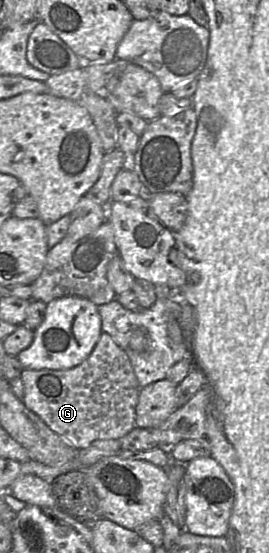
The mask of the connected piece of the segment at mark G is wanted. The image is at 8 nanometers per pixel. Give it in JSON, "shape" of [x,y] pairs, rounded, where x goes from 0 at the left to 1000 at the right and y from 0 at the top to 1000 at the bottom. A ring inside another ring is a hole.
{"shape":[[[387,600],[372,606],[364,620],[335,644],[297,660],[253,669],[89,669],[74,685],[89,694],[89,718],[82,722],[89,732],[112,743],[145,752],[197,781],[227,788],[245,799],[283,812],[327,810],[346,799],[364,796],[442,796],[446,792],[465,790],[498,772],[506,772],[506,732],[513,729],[513,716],[524,700],[517,698],[468,635],[446,629],[420,613]]]}

